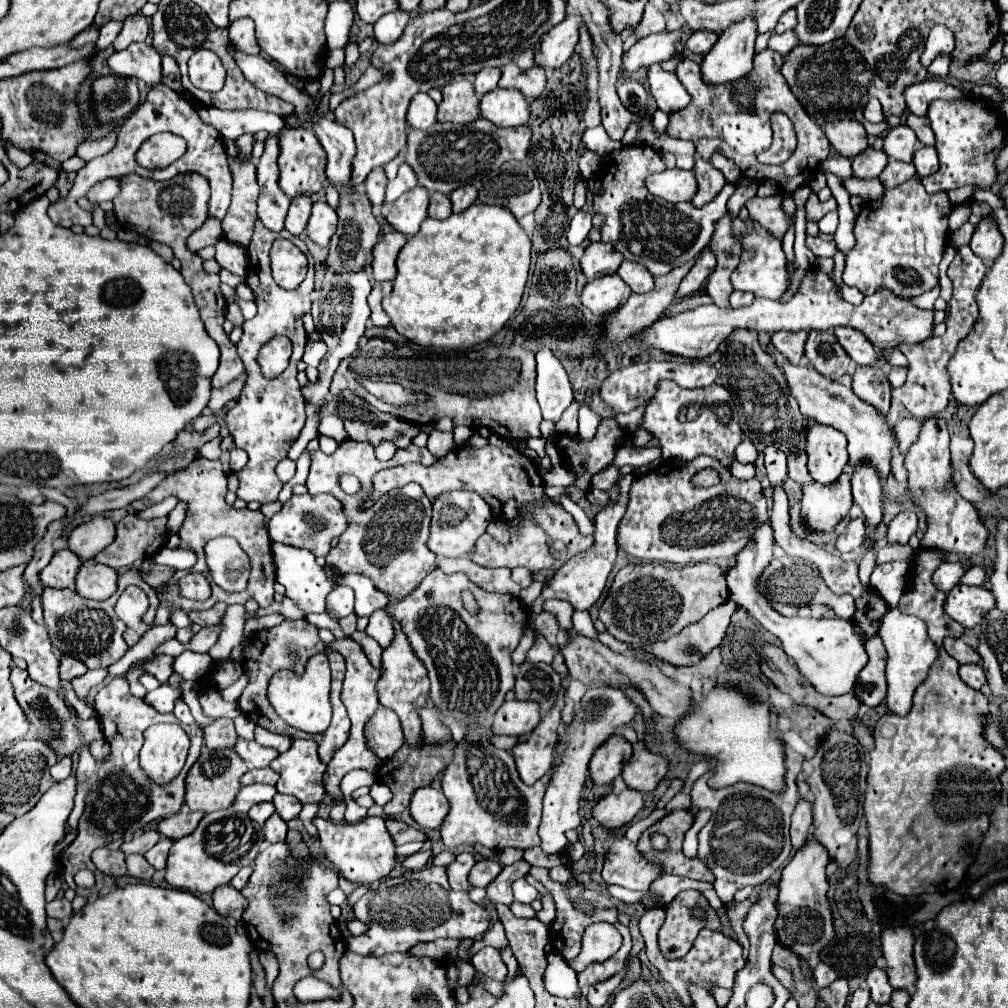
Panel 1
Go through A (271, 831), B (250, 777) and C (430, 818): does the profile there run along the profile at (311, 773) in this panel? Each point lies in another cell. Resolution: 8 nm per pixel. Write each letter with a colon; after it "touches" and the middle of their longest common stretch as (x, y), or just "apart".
A: apart
B: touches (276, 772)
C: apart

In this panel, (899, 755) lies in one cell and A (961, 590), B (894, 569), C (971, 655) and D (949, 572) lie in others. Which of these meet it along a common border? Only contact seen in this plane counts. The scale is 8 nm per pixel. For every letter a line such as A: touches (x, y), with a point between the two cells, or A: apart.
A: touches (950, 615)
B: touches (906, 582)
C: touches (946, 651)
D: touches (934, 583)

